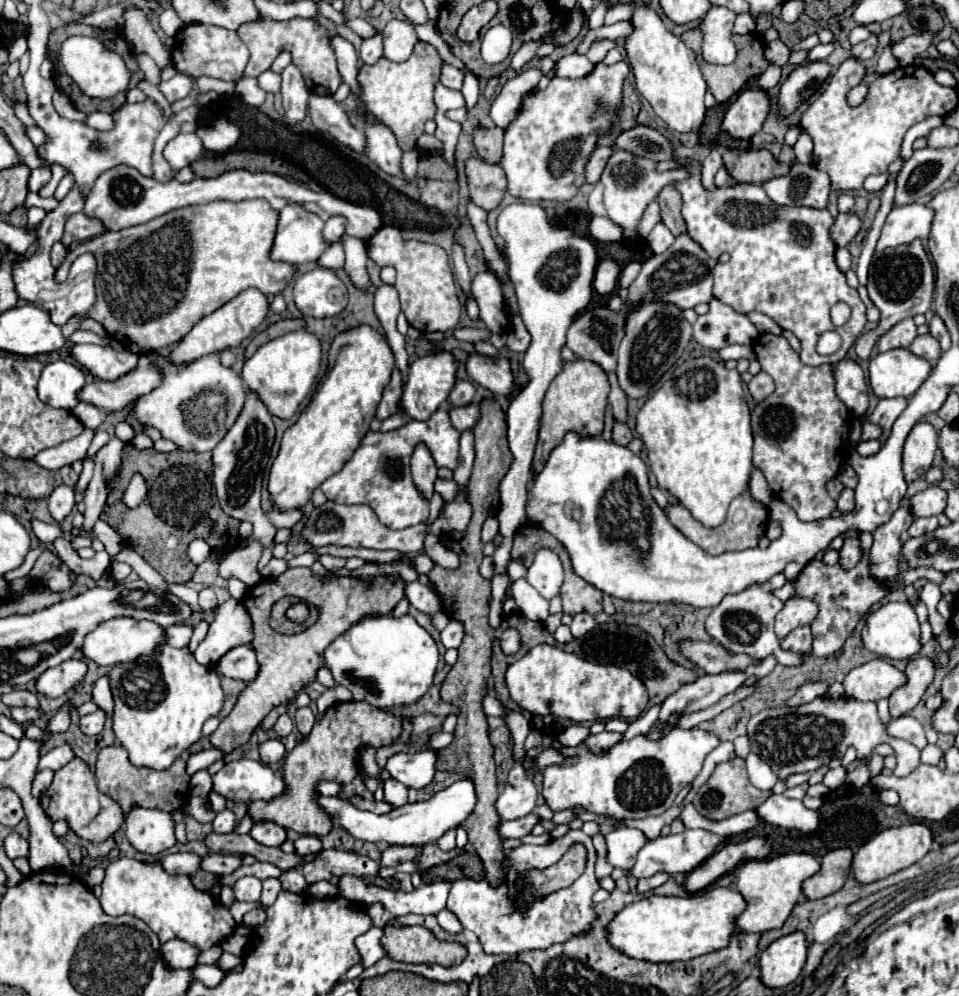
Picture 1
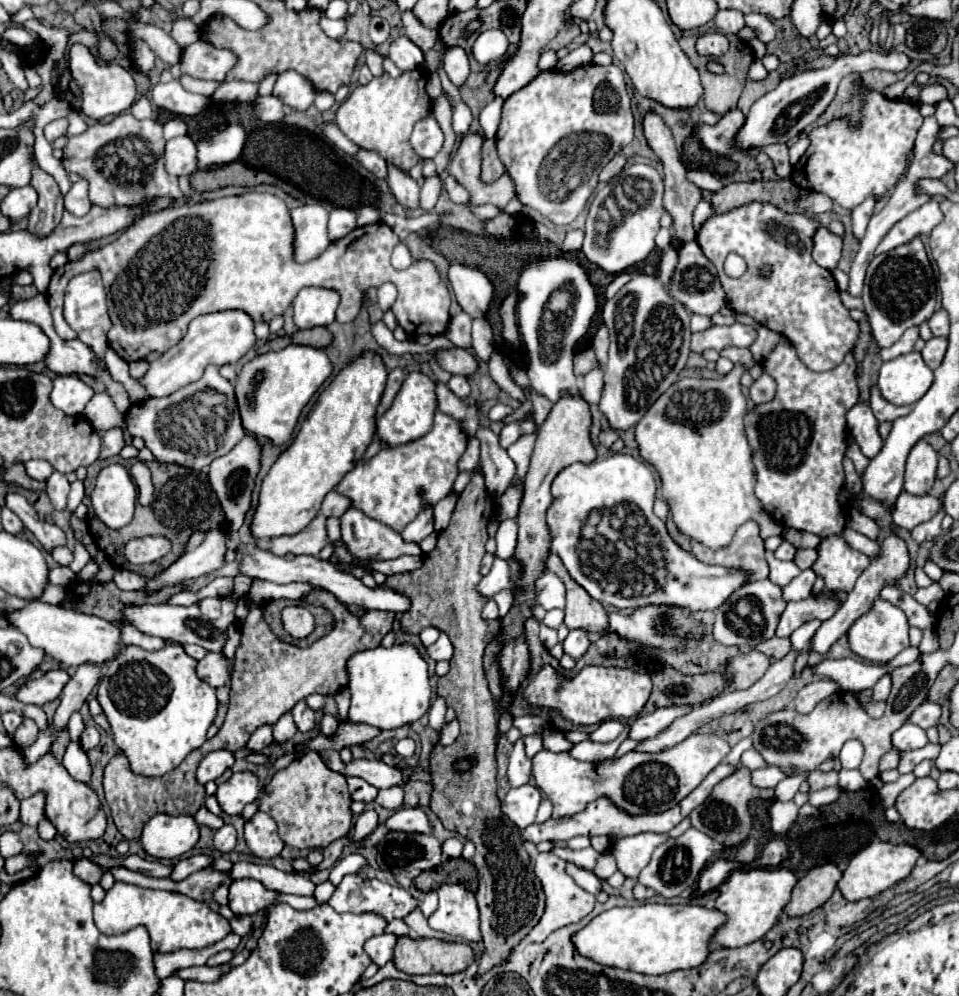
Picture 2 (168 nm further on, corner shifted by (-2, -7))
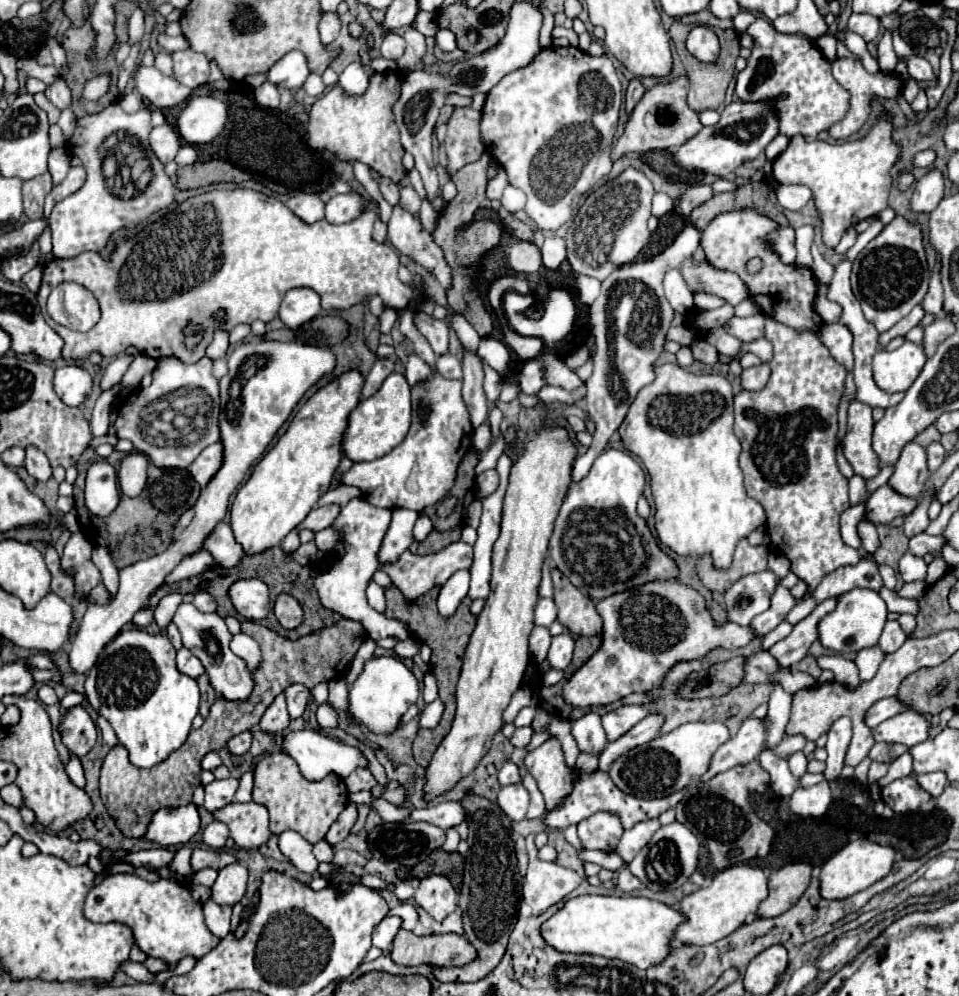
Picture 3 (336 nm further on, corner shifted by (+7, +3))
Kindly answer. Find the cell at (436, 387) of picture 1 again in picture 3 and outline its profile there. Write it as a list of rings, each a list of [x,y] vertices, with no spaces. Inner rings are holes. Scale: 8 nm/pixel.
[[[393,372],[375,396],[361,400],[357,408],[349,414],[349,428],[343,438],[343,454],[353,462],[373,460],[385,456],[393,446],[401,444],[405,434],[411,428],[411,386],[407,378],[399,372]]]

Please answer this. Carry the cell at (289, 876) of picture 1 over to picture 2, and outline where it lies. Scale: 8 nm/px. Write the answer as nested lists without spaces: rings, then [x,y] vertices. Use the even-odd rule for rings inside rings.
[[[242,878],[234,880],[230,884],[230,894],[228,894],[228,908],[236,916],[254,916],[258,910],[270,906],[278,892],[266,890],[258,880]]]

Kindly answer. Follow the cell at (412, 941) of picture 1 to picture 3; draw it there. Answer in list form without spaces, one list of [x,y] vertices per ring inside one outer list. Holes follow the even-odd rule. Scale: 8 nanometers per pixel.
[[[401,928],[391,946],[391,958],[399,966],[465,966],[475,956],[477,950],[459,934],[415,936]]]

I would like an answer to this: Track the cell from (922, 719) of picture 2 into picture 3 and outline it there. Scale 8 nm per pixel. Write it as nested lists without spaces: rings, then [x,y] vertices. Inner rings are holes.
[[[895,696],[893,698],[883,698],[869,708],[869,712],[865,716],[865,722],[867,722],[869,728],[877,728],[883,720],[893,718],[893,716],[905,712],[905,710],[909,710],[909,706],[905,706],[905,702],[901,702],[899,698],[895,698]]]

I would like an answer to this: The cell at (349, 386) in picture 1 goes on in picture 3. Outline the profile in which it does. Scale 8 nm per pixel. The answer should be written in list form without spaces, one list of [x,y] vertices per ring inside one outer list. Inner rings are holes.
[[[349,370],[337,376],[333,382],[319,388],[295,414],[287,432],[279,438],[279,442],[257,462],[249,480],[239,488],[233,506],[231,506],[231,528],[235,532],[237,542],[243,546],[245,554],[265,552],[267,548],[279,546],[279,542],[301,524],[301,520],[315,508],[317,500],[325,490],[329,490],[335,470],[343,458],[343,438],[349,426],[349,414],[361,400],[365,378],[359,370]]]

